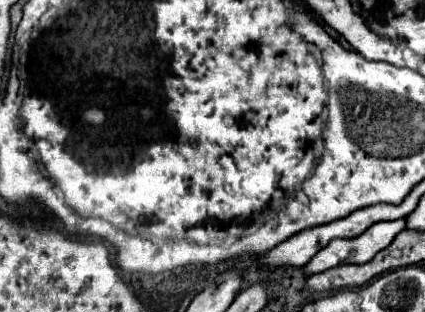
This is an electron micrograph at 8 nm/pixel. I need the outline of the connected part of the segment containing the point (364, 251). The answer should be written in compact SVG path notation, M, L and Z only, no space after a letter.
M404 219L384 221L384 223L372 225L360 237L334 239L334 241L330 241L330 245L326 245L322 251L318 251L314 255L314 259L302 267L302 271L304 271L304 275L316 275L326 269L338 267L342 263L354 263L354 265L368 263L378 251L386 249L404 227L406 227Z

